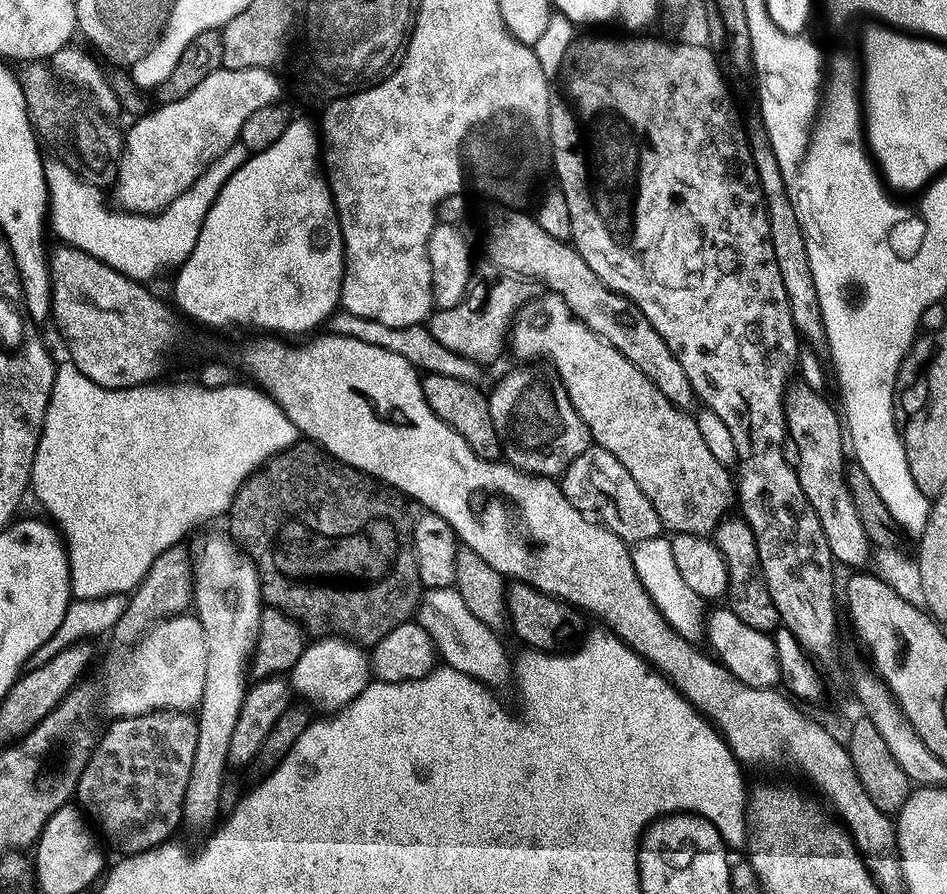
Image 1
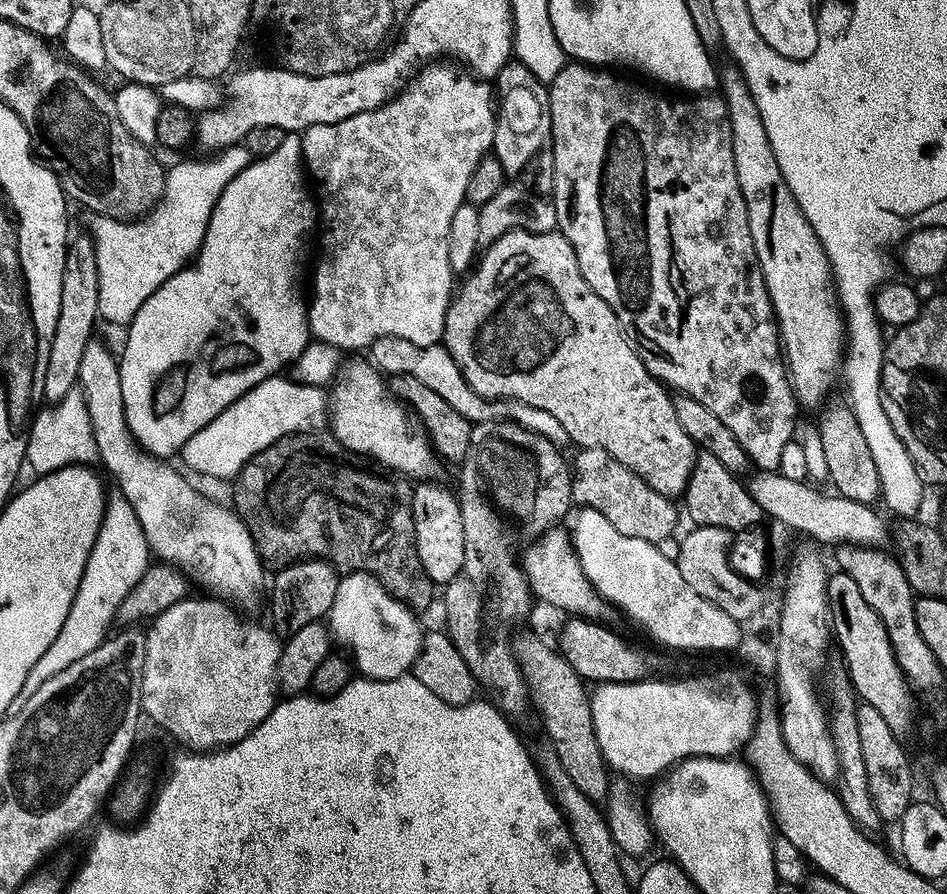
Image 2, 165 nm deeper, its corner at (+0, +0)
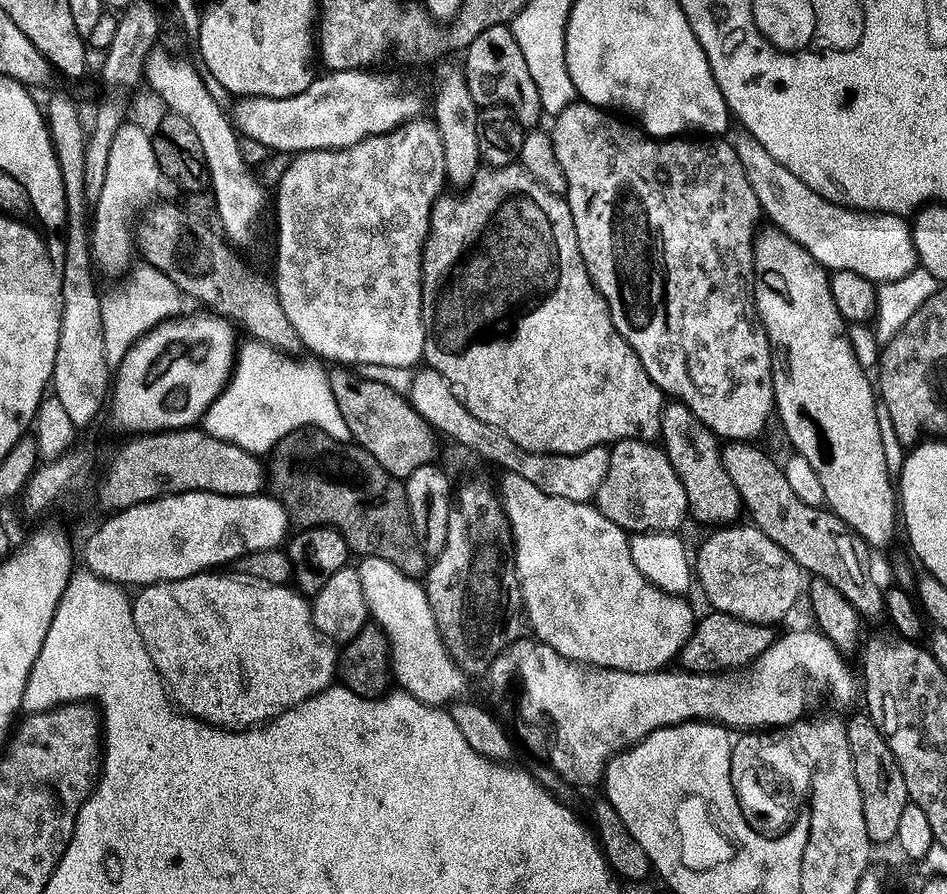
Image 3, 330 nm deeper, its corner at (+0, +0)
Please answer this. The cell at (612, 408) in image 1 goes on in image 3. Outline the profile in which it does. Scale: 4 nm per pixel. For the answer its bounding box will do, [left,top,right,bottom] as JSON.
[422,162,666,456]

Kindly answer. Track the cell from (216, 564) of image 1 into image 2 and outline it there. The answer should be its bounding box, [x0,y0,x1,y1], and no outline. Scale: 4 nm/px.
[78,338,265,609]

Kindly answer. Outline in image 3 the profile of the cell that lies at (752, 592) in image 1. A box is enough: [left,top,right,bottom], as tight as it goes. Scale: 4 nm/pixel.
[658,402,742,526]

